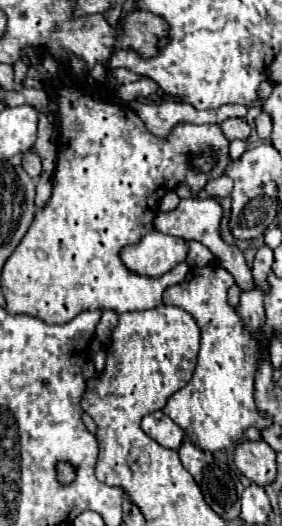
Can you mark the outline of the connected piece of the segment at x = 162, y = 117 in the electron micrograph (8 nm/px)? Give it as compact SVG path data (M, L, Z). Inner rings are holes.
M132 101L130 107L138 113L138 117L144 121L144 125L160 137L166 137L168 131L178 123L222 123L232 117L244 117L246 107L240 105L224 105L210 111L196 111L188 103L174 103L174 101L162 101L162 103L138 103Z

